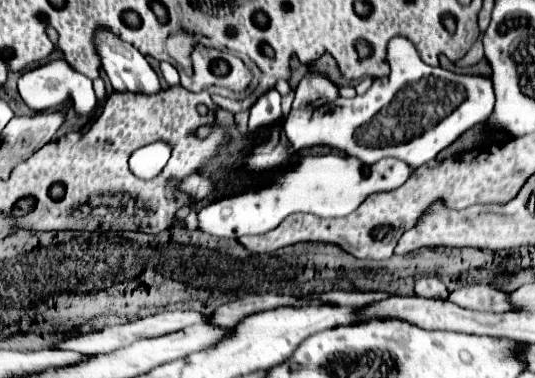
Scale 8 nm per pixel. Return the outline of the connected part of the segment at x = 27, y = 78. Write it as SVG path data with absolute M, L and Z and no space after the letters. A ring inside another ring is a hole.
M57 59L57 61L51 61L51 63L45 63L37 69L31 69L27 71L21 79L19 79L19 95L21 99L25 101L25 105L33 111L51 111L51 109L57 109L59 105L63 105L69 97L75 101L75 113L79 117L89 117L95 107L97 107L97 97L95 97L95 91L93 91L93 83L91 79L87 79L85 75L73 71L63 59Z

